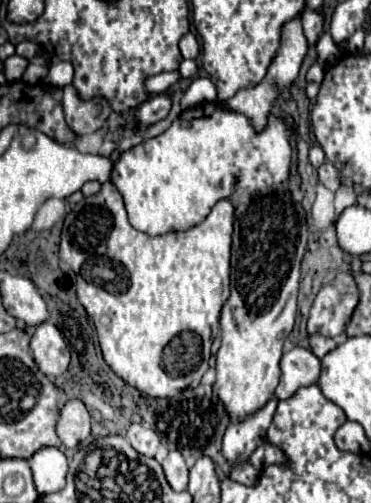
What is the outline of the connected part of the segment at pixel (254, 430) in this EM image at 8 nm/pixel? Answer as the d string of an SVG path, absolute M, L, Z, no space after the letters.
M270 399L266 407L262 407L254 415L246 417L244 421L230 423L222 441L222 455L228 459L230 465L246 463L248 457L254 453L254 449L264 443L264 433L272 423L276 405L278 401Z

